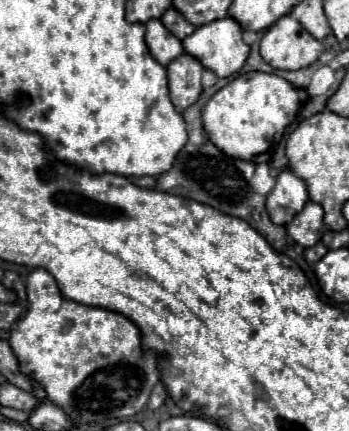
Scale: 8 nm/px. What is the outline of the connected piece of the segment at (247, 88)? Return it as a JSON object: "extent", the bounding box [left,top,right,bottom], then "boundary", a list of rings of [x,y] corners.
{"extent":[202,71,300,159],"boundary":[[[252,71],[238,75],[214,93],[202,109],[202,121],[206,135],[222,153],[236,159],[252,159],[272,147],[274,137],[292,125],[298,109],[300,101],[292,83],[274,73]]]}

